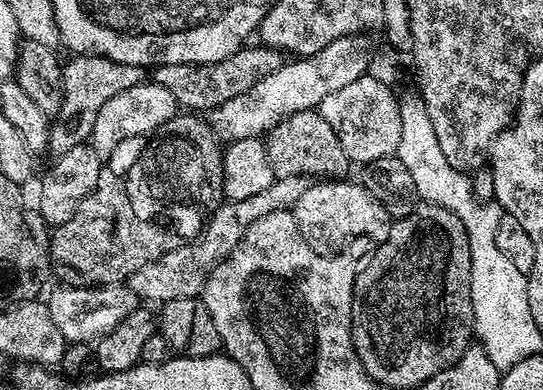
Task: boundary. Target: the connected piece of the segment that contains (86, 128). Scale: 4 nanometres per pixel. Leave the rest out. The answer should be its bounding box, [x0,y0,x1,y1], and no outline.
[54,55,145,142]

